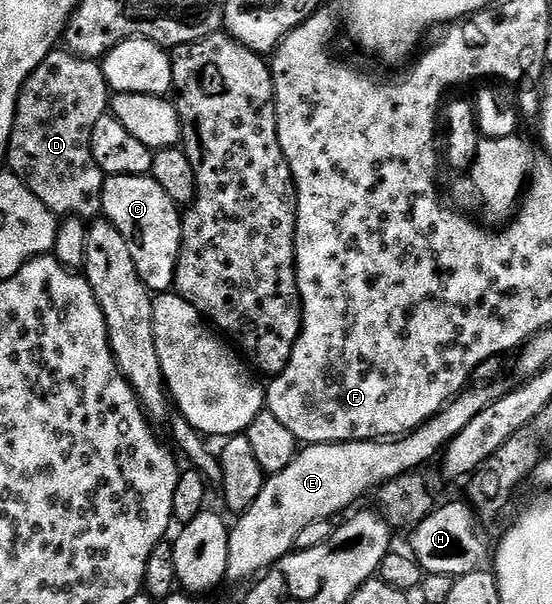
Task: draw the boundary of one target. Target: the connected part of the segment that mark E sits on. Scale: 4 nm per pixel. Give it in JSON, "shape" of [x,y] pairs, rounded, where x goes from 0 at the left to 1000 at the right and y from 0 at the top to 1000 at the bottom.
{"shape":[[[899,629],[888,636],[861,636],[828,654],[815,669],[792,689],[784,689],[770,702],[763,702],[746,719],[734,719],[726,725],[705,725],[699,728],[674,728],[668,732],[591,732],[574,735],[572,732],[551,737],[542,750],[534,753],[529,765],[509,781],[489,786],[478,796],[473,808],[473,821],[451,834],[451,841],[442,851],[431,853],[417,873],[415,887],[415,934],[411,935],[411,957],[417,962],[440,964],[446,957],[460,959],[491,942],[500,930],[505,930],[518,917],[525,917],[534,909],[538,881],[545,881],[560,868],[569,864],[591,864],[605,859],[605,851],[614,851],[620,844],[634,846],[649,825],[658,823],[672,811],[690,806],[699,798],[708,798],[714,791],[723,791],[728,785],[746,785],[757,780],[759,772],[772,768],[779,758],[793,760],[799,747],[808,742],[850,702],[850,695],[859,695],[886,669],[908,662],[908,656],[922,651],[922,639],[911,629]]]}

